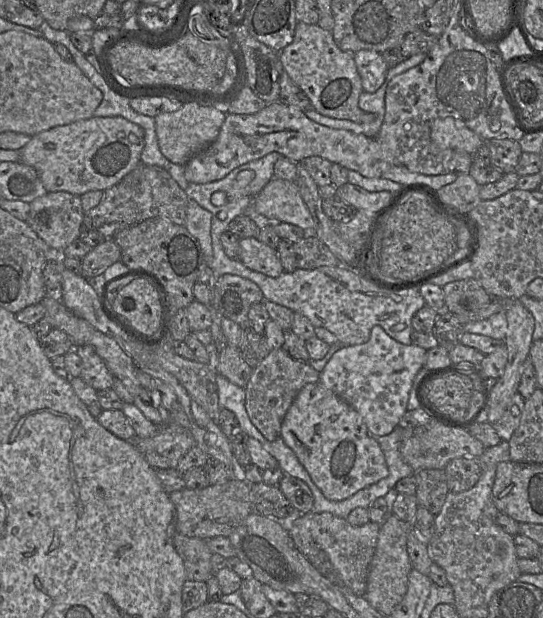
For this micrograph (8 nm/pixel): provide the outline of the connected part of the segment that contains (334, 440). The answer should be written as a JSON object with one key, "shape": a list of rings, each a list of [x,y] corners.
{"shape":[[[319,381],[308,383],[299,391],[283,419],[281,438],[295,452],[314,484],[329,500],[345,500],[389,474],[380,445],[369,432],[361,415]]]}

